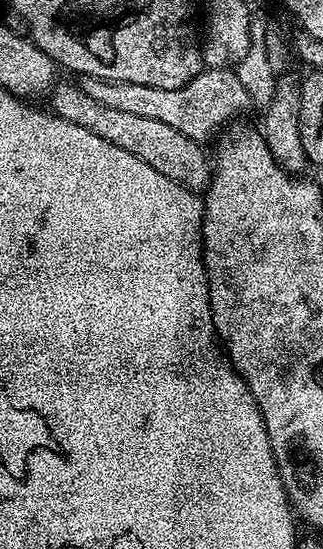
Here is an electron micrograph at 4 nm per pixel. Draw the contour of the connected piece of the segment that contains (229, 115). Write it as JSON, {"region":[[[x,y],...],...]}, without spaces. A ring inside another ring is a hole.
{"region":[[[204,68],[189,84],[181,88],[149,88],[149,84],[129,84],[128,82],[110,82],[104,78],[84,77],[81,82],[84,92],[93,96],[93,100],[106,104],[109,108],[118,108],[121,112],[130,112],[137,116],[149,116],[177,128],[181,136],[200,144],[214,139],[228,124],[234,123],[246,106],[252,105],[250,94],[245,92],[241,80],[237,80],[234,69]]]}

